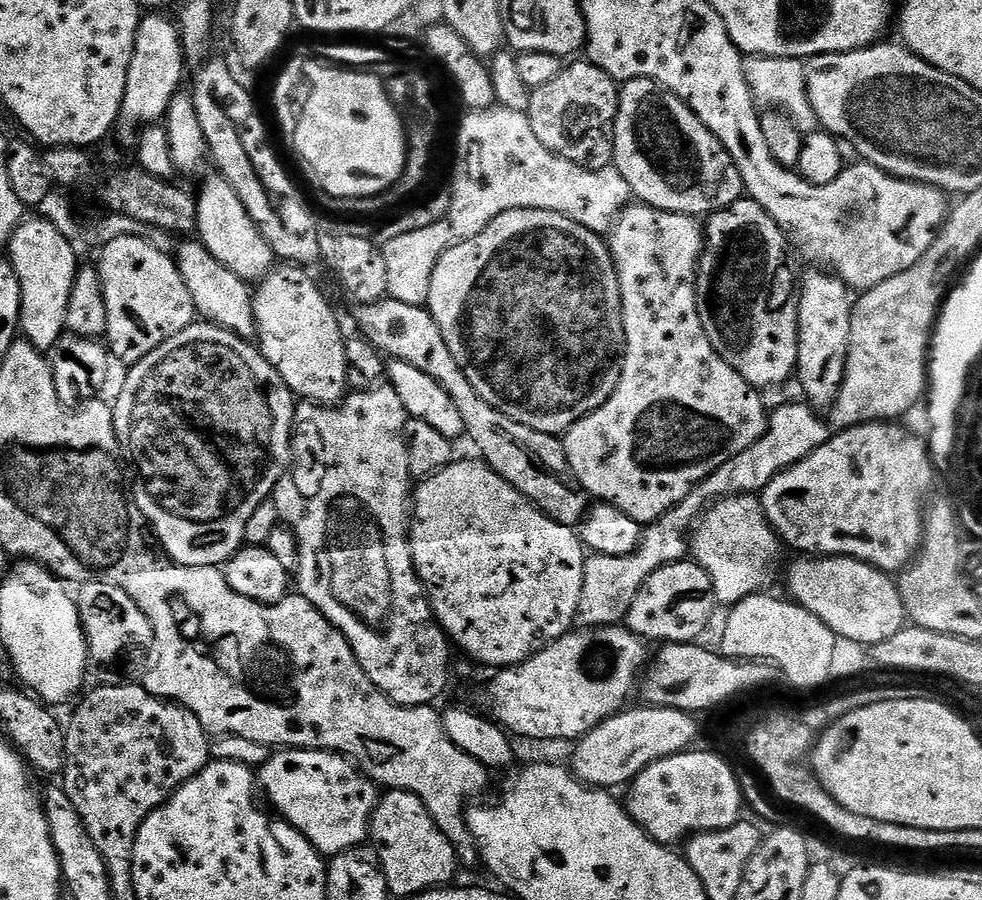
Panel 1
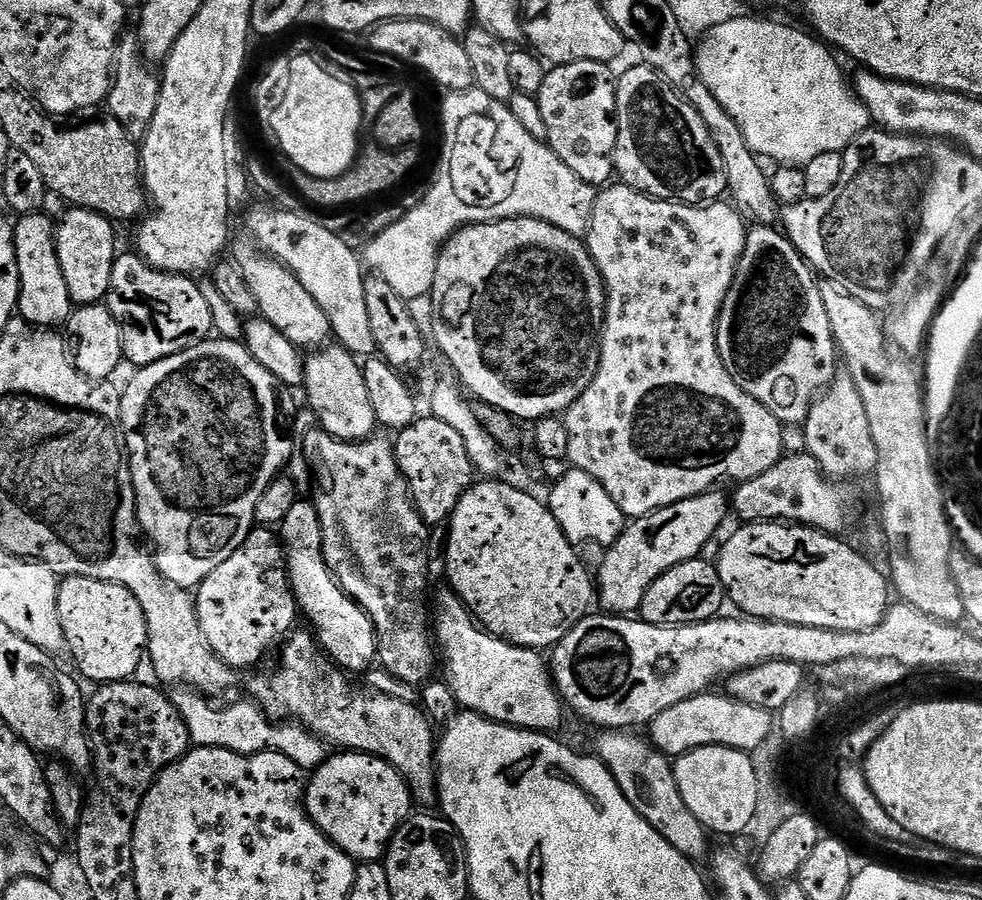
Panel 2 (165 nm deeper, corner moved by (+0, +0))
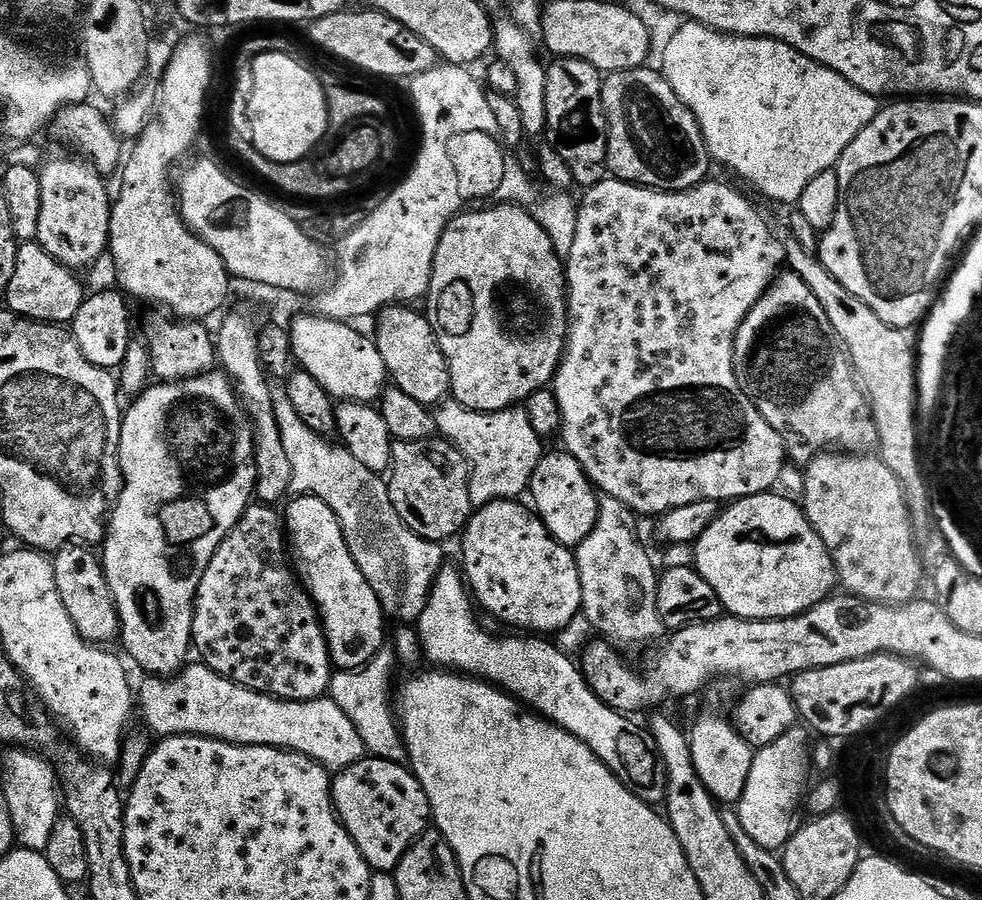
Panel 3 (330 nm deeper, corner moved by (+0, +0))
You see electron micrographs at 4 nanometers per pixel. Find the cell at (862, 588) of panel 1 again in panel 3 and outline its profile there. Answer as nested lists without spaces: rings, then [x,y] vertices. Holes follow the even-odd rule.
[[[775,491],[759,492],[753,496],[743,496],[740,500],[733,500],[727,505],[728,508],[721,511],[714,518],[714,522],[710,522],[710,526],[706,526],[706,530],[696,539],[695,547],[695,563],[694,567],[698,574],[702,574],[702,578],[706,578],[706,582],[710,582],[710,586],[714,586],[716,597],[720,599],[720,607],[729,616],[737,616],[739,620],[781,620],[782,618],[790,618],[791,616],[800,616],[806,610],[810,610],[814,606],[818,606],[818,602],[827,600],[833,595],[834,589],[837,587],[838,577],[836,568],[832,565],[832,555],[826,550],[826,546],[822,542],[822,538],[818,538],[818,534],[814,530],[814,526],[810,526],[810,522],[806,518],[803,507],[799,503],[796,504],[792,500],[787,500],[784,496],[776,496]]]

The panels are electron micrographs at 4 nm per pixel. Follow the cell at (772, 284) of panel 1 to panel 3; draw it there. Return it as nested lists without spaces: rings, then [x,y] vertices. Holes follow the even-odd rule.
[[[791,270],[781,271],[773,279],[768,289],[764,291],[764,295],[758,298],[756,305],[746,314],[742,326],[738,326],[734,338],[734,370],[738,378],[738,386],[744,391],[746,398],[750,398],[750,402],[760,411],[762,418],[766,418],[766,422],[770,422],[770,426],[774,426],[774,430],[778,430],[778,434],[784,439],[784,451],[791,463],[793,460],[794,463],[800,464],[799,466],[806,466],[815,456],[829,450],[845,450],[850,454],[860,454],[868,450],[864,448],[875,449],[877,447],[876,420],[872,417],[872,405],[868,402],[868,393],[864,391],[860,377],[856,375],[856,367],[848,357],[848,349],[832,331],[830,318],[826,318],[826,310],[822,310],[810,286],[806,286],[806,282],[802,282],[802,278],[798,278],[798,274],[794,274]]]

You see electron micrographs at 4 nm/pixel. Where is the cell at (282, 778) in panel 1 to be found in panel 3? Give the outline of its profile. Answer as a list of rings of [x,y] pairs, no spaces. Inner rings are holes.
[[[365,758],[335,773],[332,781],[332,805],[336,808],[340,823],[351,834],[358,850],[366,858],[369,868],[378,872],[395,873],[406,850],[423,832],[429,831],[432,820],[432,807],[416,781],[416,775],[405,766],[373,758]]]

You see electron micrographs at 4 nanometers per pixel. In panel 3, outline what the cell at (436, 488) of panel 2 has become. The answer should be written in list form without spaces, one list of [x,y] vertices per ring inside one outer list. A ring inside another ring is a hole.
[[[443,438],[395,441],[392,467],[386,476],[390,502],[415,535],[447,542],[451,536],[459,537],[463,533],[474,511],[468,485],[469,471],[468,459]]]

